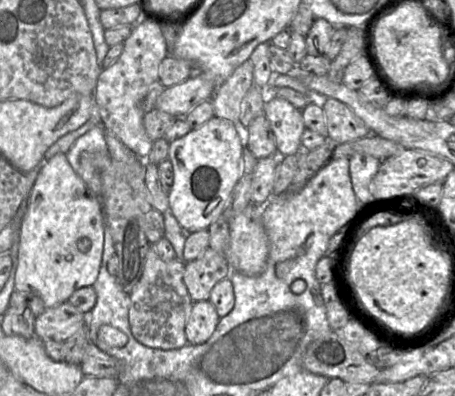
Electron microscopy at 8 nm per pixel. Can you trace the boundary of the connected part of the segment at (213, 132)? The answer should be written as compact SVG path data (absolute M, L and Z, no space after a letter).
M212 117L198 129L191 129L185 136L169 144L168 160L173 166L174 181L168 192L169 210L180 226L189 233L208 230L230 206L235 185L241 175L241 160L243 146L231 121Z

